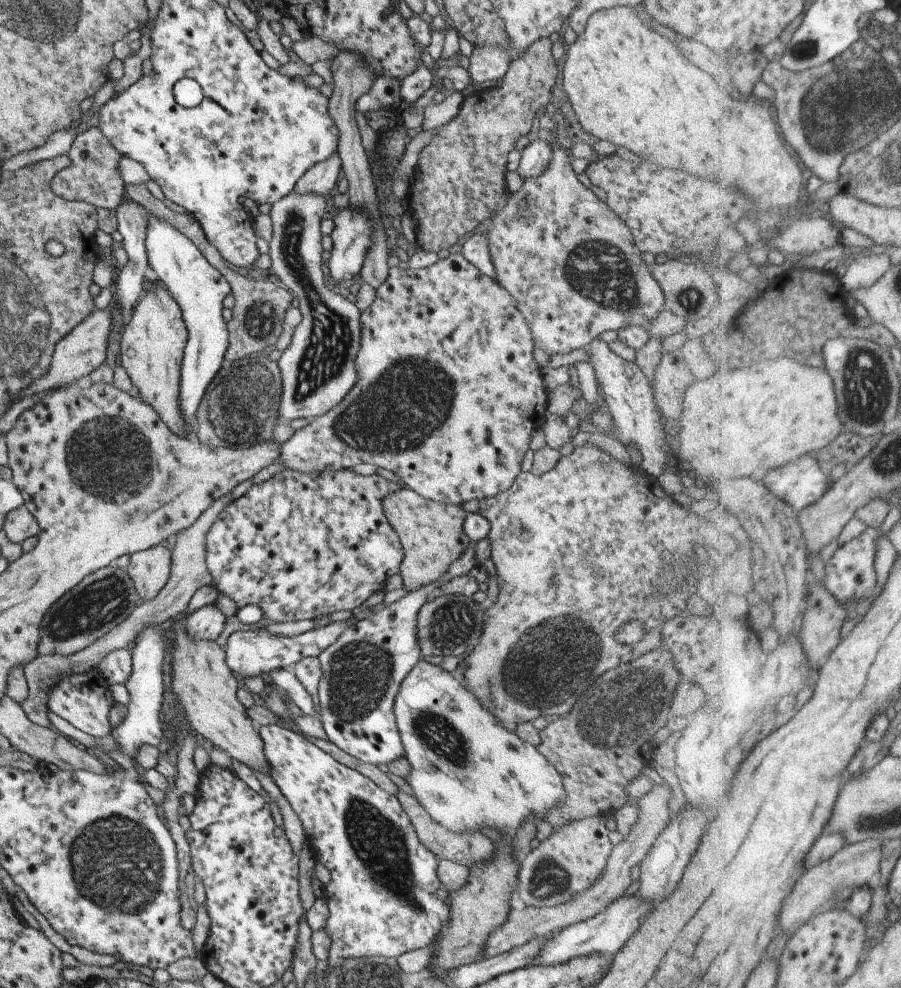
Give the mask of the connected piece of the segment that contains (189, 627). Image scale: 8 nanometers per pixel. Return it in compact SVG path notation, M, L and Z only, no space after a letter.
M206 604L188 615L186 618L186 634L198 638L212 638L220 636L225 628L226 614L218 605Z

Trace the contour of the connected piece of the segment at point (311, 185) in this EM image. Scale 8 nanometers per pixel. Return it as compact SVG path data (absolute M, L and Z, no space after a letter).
M338 150L332 158L318 162L309 168L295 184L296 190L302 192L316 192L320 196L326 196L337 186L337 176L342 169L342 162L338 156Z

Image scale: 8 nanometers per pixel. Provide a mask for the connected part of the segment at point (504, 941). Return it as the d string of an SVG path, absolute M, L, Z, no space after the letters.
M668 783L654 785L652 790L638 799L640 806L640 816L638 822L629 828L629 833L624 842L613 845L610 856L604 868L604 874L584 892L574 894L570 900L560 904L560 906L536 908L526 906L523 910L512 909L508 920L502 924L502 928L492 930L492 934L486 940L484 946L484 957L492 958L500 953L508 952L516 946L524 946L526 942L534 940L534 938L546 938L556 931L561 931L567 926L578 924L588 920L595 914L602 912L614 900L622 897L628 886L632 884L631 870L634 866L639 865L650 854L655 838L668 826L672 814L668 810L672 798L672 790Z

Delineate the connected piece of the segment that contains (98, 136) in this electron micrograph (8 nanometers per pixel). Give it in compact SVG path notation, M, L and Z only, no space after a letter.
M90 127L86 132L75 136L68 156L72 166L60 170L54 176L52 190L66 200L84 200L96 208L116 209L127 194L124 180L120 176L122 154L110 144L110 140L100 132L100 128Z

